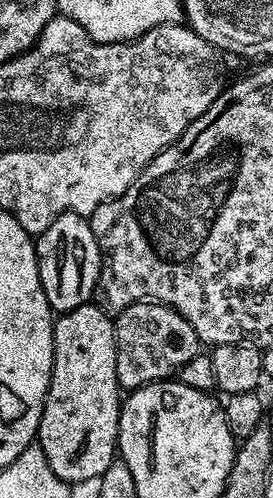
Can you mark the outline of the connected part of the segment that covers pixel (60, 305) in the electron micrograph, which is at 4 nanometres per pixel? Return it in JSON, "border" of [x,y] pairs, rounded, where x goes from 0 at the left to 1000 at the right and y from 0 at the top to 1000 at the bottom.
{"border":[[[245,424],[212,434],[128,482],[139,556],[168,588],[168,604],[194,627],[231,629],[286,620],[348,594],[366,554],[366,494],[337,466],[333,446],[311,434]]]}

